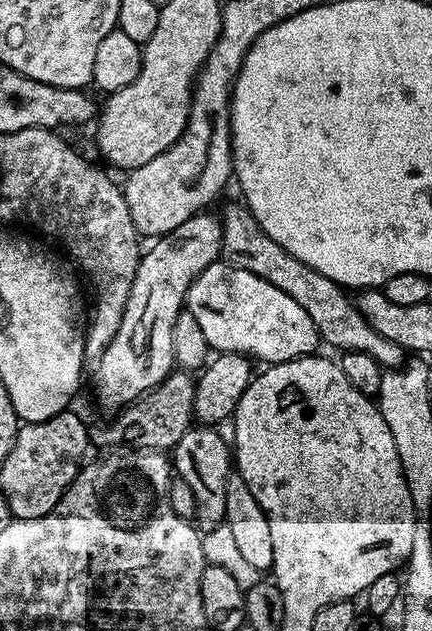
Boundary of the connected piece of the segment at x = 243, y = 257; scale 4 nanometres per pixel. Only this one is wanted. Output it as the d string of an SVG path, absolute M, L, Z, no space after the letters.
M235 200L220 210L222 219L222 252L221 257L236 268L244 268L244 272L252 272L260 276L260 280L268 280L284 296L292 296L308 316L312 316L312 324L316 324L319 339L330 346L335 346L338 352L368 352L372 360L376 360L384 368L401 366L407 361L408 354L400 348L400 344L392 344L392 340L384 340L368 320L358 311L355 299L349 298L347 291L328 280L328 276L320 276L316 268L308 268L304 260L296 260L292 252L284 252L268 232L260 228L256 216L241 201Z

